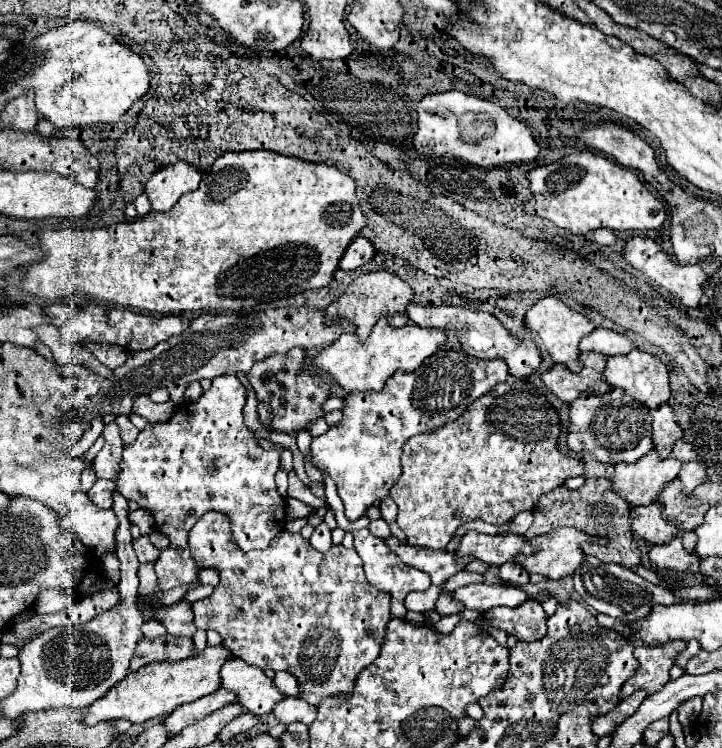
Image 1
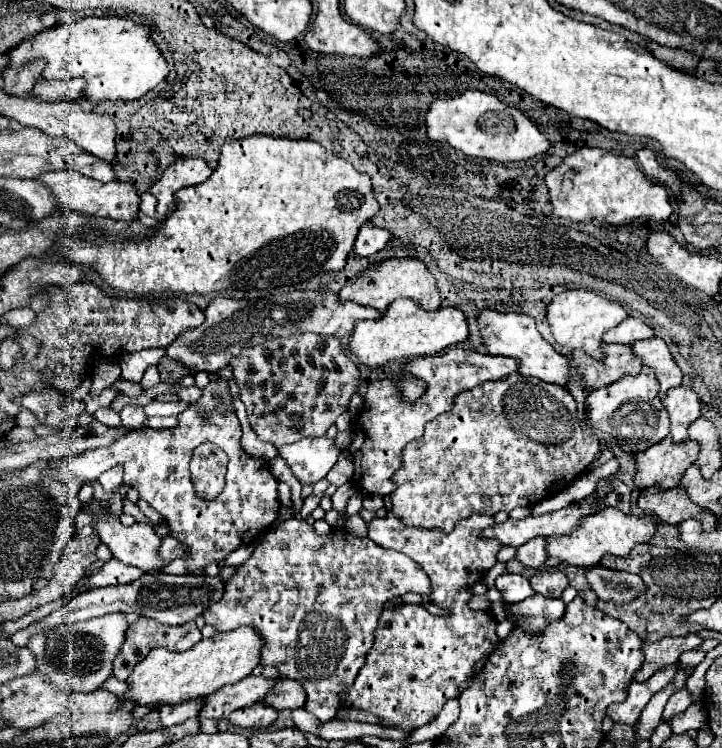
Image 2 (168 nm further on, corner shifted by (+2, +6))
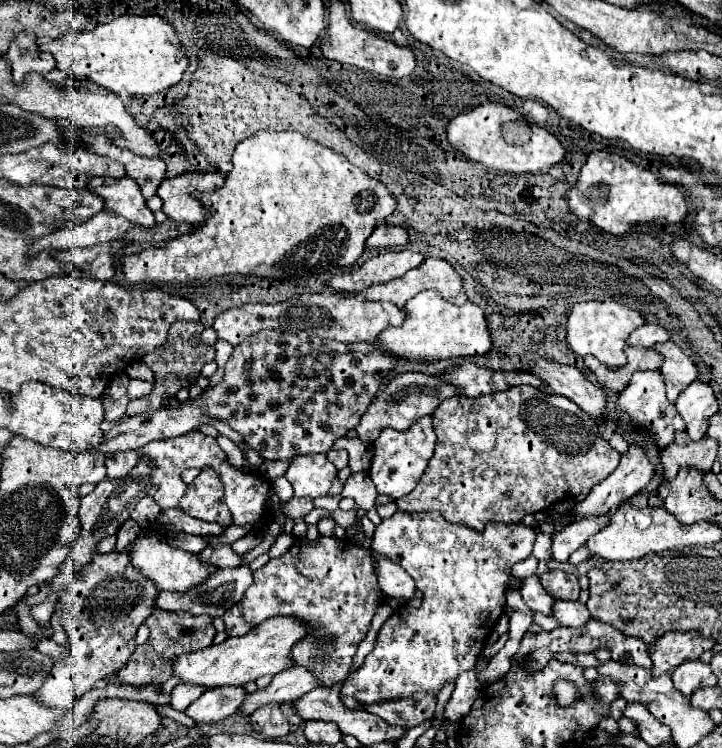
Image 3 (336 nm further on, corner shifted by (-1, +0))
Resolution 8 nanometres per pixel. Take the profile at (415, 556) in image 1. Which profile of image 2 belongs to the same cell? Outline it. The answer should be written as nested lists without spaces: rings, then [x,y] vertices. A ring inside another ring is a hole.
[[[392,512],[370,522],[370,540],[382,548],[410,556],[430,576],[434,590],[431,602],[448,612],[444,616],[434,616],[414,604],[382,610],[378,628],[374,630],[374,646],[370,648],[370,654],[366,654],[362,674],[358,674],[348,696],[342,700],[344,708],[368,710],[380,716],[386,726],[410,732],[432,722],[446,700],[458,696],[458,686],[472,678],[474,664],[494,650],[494,644],[498,642],[494,632],[498,622],[494,614],[468,606],[472,598],[468,586],[474,586],[484,578],[496,564],[496,556],[502,548],[498,540],[488,540],[484,536],[488,526],[494,526],[494,518],[488,514],[470,514],[448,534],[442,530],[406,526]]]

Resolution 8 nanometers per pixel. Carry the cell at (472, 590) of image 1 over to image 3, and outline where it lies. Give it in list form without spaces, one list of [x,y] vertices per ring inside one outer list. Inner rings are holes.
[[[529,576],[529,578],[523,578],[521,580],[521,588],[519,588],[519,594],[523,596],[523,602],[527,608],[535,610],[535,612],[541,612],[545,616],[551,616],[551,606],[555,602],[555,598],[551,598],[543,586],[539,584],[539,578],[537,576]]]

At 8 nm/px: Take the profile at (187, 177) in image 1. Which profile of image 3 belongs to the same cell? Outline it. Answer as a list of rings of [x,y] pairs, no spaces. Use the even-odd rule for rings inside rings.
[[[185,172],[173,178],[165,178],[157,190],[163,200],[163,212],[167,218],[177,222],[199,224],[205,220],[207,212],[201,208],[199,200],[191,196],[191,192],[211,192],[223,184],[223,176],[219,172]]]

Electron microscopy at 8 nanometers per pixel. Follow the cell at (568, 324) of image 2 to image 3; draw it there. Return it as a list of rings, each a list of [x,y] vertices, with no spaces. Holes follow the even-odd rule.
[[[605,300],[605,302],[581,302],[573,304],[571,312],[567,316],[567,344],[571,350],[579,356],[593,354],[599,362],[603,362],[609,368],[619,368],[627,362],[623,354],[625,338],[639,326],[643,326],[645,320],[637,310],[631,310],[619,302]]]

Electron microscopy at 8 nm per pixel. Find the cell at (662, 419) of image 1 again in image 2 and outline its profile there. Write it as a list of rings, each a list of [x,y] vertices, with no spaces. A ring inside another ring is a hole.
[[[688,386],[670,388],[666,398],[662,400],[664,408],[670,414],[672,424],[672,438],[676,442],[688,440],[688,426],[700,416],[700,398],[698,394]]]

